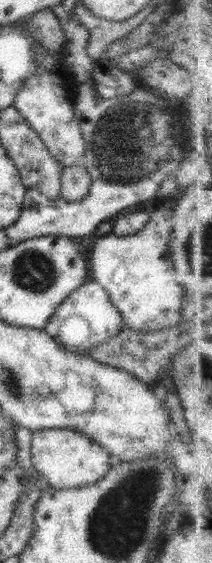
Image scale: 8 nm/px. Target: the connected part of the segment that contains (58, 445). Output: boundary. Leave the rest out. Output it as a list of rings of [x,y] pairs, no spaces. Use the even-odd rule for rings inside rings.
[[[40,429],[32,432],[32,467],[56,489],[76,489],[99,482],[109,472],[114,460],[101,445],[75,429]]]

